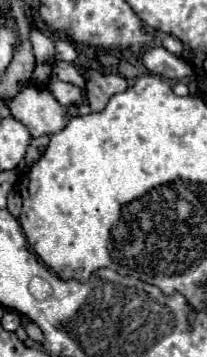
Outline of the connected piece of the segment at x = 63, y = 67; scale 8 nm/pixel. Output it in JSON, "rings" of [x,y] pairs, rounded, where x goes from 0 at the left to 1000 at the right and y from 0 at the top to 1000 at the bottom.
{"rings":[[[261,174],[251,179],[251,218],[280,218],[280,224],[309,224],[309,230],[348,230],[367,241],[386,241],[396,252],[415,252],[415,218],[386,207],[386,196],[338,179],[338,174]]]}

